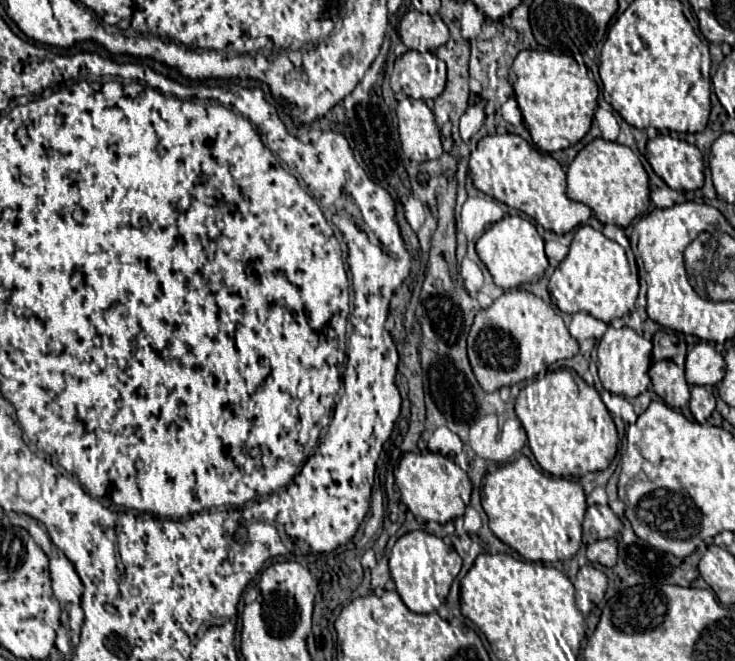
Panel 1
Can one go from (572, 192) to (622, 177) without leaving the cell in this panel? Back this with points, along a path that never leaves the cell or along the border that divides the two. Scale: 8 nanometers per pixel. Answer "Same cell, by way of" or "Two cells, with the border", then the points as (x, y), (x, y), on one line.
Same cell, by way of (593, 184), (612, 173)

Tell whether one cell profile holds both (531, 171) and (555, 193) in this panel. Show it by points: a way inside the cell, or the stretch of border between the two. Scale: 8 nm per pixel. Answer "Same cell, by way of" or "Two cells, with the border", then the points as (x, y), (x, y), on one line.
Same cell, by way of (542, 183)

